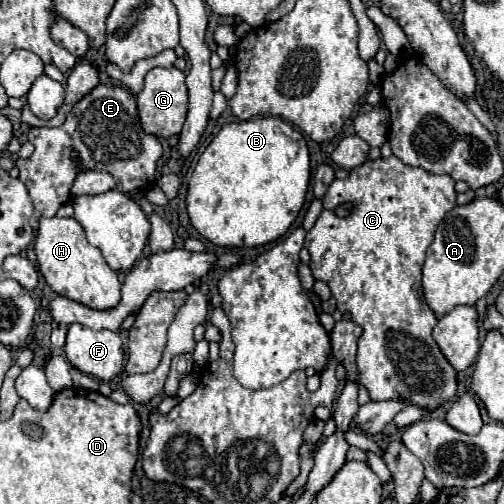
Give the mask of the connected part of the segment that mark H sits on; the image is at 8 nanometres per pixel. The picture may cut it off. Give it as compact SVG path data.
M40 217L34 251L40 273L58 295L92 309L110 309L120 303L118 275L108 267L100 249L88 243L82 225L74 217Z

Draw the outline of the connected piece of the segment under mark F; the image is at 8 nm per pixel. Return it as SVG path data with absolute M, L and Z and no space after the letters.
M80 323L70 325L64 345L70 365L98 381L110 381L124 369L126 349L118 333L102 329L94 331Z

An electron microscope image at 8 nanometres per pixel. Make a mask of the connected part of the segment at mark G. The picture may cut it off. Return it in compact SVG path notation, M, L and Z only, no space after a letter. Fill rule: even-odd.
M156 67L156 69L148 71L148 75L144 79L144 89L136 97L140 123L146 133L168 139L182 131L182 125L184 125L184 119L188 113L188 89L186 89L184 77L186 75L182 71L178 71L176 67L170 67L170 69Z

